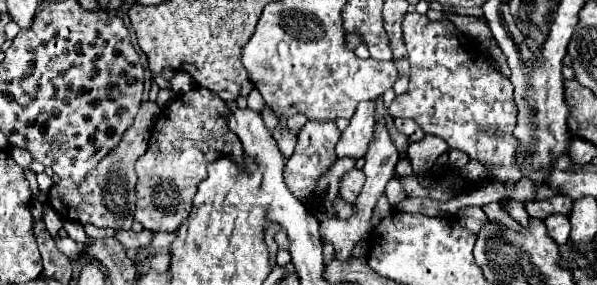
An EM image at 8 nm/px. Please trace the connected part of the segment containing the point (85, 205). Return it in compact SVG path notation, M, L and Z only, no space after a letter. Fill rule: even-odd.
M141 108L133 120L133 124L123 134L117 148L109 152L101 164L87 174L87 178L81 184L75 184L73 180L59 180L49 190L49 204L65 218L73 222L91 222L99 228L113 228L113 230L131 230L133 224L133 212L135 212L135 182L137 174L133 170L135 160L145 154L151 126L157 118L155 110L145 110L145 116L139 118Z

